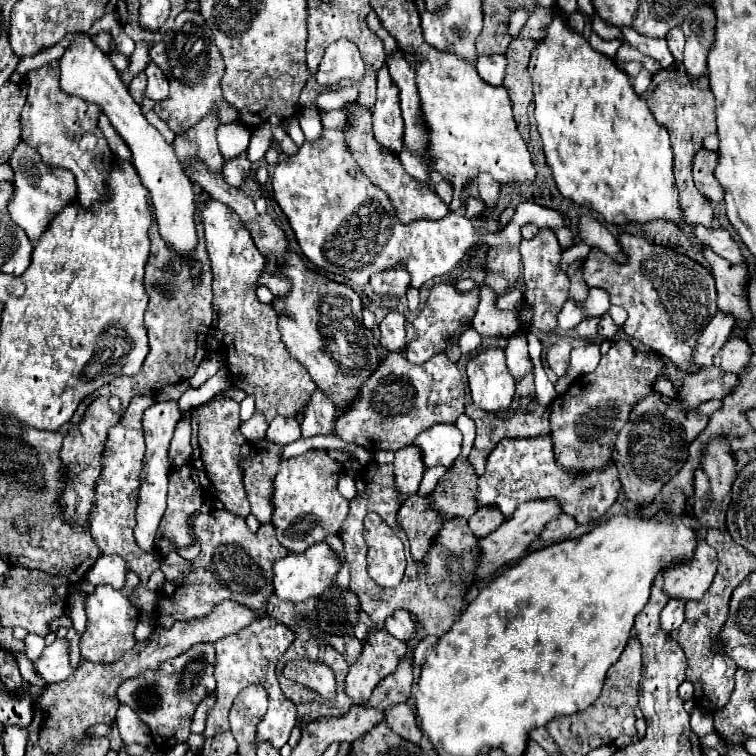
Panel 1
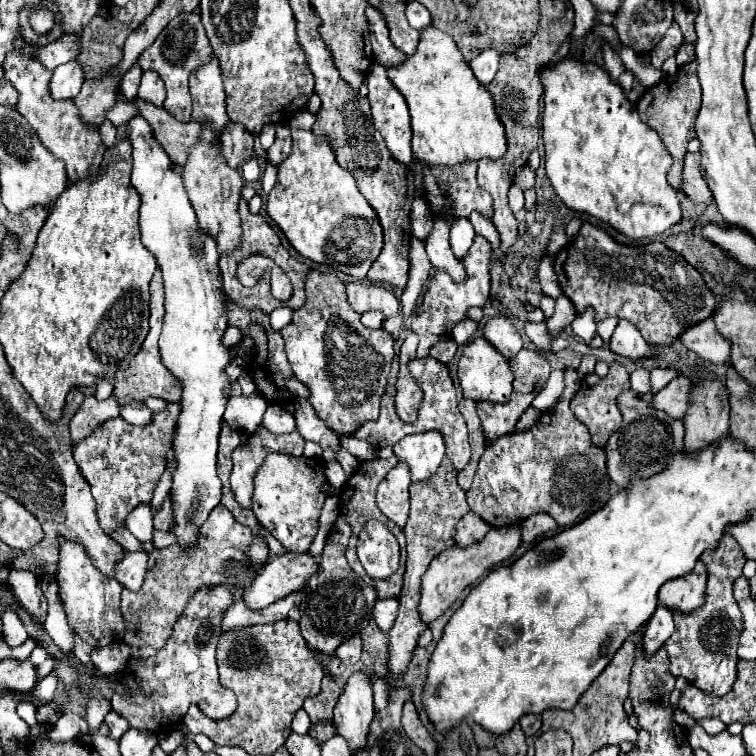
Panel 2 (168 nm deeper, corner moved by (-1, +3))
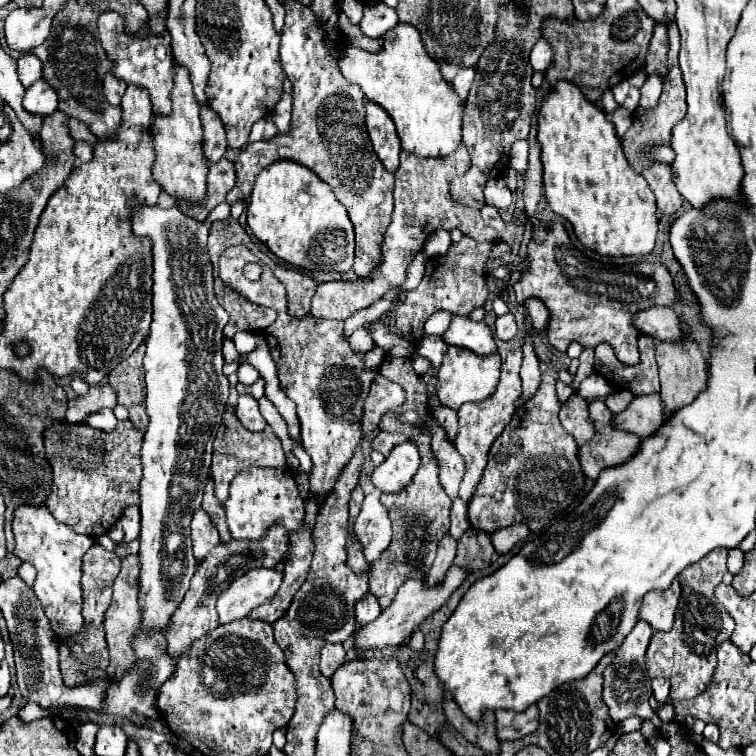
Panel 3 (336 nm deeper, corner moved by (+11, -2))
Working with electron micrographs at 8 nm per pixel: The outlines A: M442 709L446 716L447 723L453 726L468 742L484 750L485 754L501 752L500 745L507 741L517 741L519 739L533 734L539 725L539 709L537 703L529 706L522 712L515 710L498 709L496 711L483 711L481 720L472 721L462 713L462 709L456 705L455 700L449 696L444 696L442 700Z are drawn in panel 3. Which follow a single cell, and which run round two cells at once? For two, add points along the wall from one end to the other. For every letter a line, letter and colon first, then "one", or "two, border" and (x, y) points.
A: two, border (493, 711), (495, 735), (501, 742)

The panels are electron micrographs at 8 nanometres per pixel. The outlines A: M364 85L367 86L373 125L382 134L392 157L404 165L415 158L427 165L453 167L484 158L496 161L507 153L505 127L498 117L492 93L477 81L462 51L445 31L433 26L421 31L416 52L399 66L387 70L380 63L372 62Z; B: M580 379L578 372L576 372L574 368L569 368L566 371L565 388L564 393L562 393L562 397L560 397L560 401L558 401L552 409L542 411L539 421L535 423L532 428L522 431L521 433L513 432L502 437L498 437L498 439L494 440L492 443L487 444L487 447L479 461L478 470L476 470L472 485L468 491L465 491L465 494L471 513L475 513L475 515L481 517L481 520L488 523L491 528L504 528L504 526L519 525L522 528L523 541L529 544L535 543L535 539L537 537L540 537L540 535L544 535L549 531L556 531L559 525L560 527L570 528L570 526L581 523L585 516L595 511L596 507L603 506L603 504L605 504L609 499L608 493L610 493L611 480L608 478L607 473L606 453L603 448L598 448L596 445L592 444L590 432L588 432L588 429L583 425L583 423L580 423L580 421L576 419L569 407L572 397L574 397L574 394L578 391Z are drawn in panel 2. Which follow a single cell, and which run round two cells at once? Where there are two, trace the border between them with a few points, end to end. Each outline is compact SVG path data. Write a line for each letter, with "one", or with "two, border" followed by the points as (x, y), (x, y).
A: two, border (387, 70), (388, 79), (403, 96), (408, 107), (412, 133), (410, 147), (413, 157)
B: two, border (518, 524), (531, 514), (547, 513), (558, 525)

